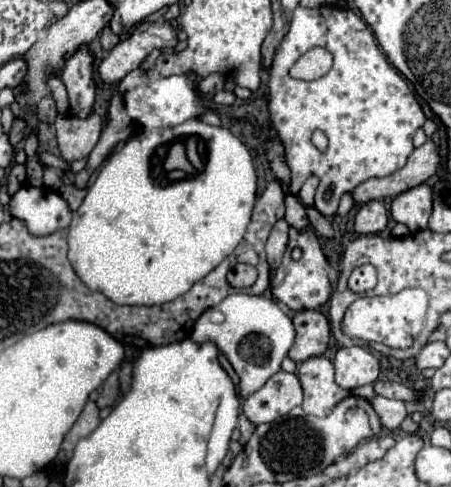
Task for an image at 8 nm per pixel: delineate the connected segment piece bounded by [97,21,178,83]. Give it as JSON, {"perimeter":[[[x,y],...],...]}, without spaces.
{"perimeter":[[[144,21],[137,25],[137,29],[127,39],[119,41],[107,53],[107,57],[97,67],[99,77],[105,83],[121,81],[129,71],[137,69],[153,49],[165,49],[177,44],[177,34],[170,23]]]}

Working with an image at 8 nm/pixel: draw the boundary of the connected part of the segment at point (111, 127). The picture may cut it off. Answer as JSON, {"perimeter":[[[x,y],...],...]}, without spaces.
{"perimeter":[[[115,93],[111,97],[111,101],[109,101],[109,115],[107,117],[109,117],[109,121],[107,121],[107,125],[105,125],[105,129],[101,133],[99,143],[93,147],[93,151],[91,151],[91,155],[87,159],[85,169],[79,171],[77,177],[75,177],[75,185],[77,187],[85,187],[89,177],[91,177],[91,173],[103,163],[107,153],[115,145],[119,145],[119,141],[125,141],[131,135],[133,123],[129,121],[129,117],[127,117],[127,113],[123,109],[123,99],[121,99],[119,93]]]}

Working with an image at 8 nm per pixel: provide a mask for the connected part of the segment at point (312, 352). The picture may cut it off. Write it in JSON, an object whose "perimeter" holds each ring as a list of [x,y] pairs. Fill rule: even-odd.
{"perimeter":[[[299,311],[293,317],[297,331],[295,345],[289,349],[289,357],[295,363],[307,361],[309,357],[323,355],[329,345],[329,321],[319,311]]]}

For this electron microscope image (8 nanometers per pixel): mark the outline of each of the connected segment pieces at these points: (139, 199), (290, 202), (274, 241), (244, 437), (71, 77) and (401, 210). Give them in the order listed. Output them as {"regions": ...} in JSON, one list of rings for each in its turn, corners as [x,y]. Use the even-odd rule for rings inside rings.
{"regions":[[[[193,119],[193,121],[185,121],[177,127],[169,127],[169,129],[151,129],[143,135],[131,137],[107,163],[105,167],[99,171],[97,179],[93,181],[93,185],[89,187],[81,207],[73,213],[73,221],[69,225],[69,263],[73,265],[75,273],[79,275],[79,279],[91,289],[91,291],[101,291],[103,295],[107,295],[113,303],[117,305],[163,305],[169,303],[173,299],[177,299],[179,295],[187,293],[199,279],[203,279],[207,273],[211,273],[225,257],[229,257],[233,253],[233,249],[239,245],[239,241],[245,235],[245,229],[251,222],[251,213],[253,213],[253,203],[257,199],[257,173],[253,167],[253,159],[249,149],[225,127],[213,127],[203,123],[201,119]],[[175,141],[183,141],[187,145],[187,153],[189,153],[189,161],[193,163],[193,167],[197,169],[195,175],[185,177],[181,181],[169,181],[167,171],[163,169],[163,159],[167,149],[171,147],[171,143]]],[[[287,195],[287,199],[285,199],[285,207],[287,207],[285,221],[287,221],[291,227],[295,227],[295,229],[305,229],[305,227],[309,225],[305,207],[299,203],[299,199],[297,199],[295,195]]],[[[277,221],[271,229],[271,235],[267,239],[267,245],[265,245],[265,251],[267,251],[267,261],[271,265],[271,269],[275,269],[279,263],[281,263],[281,257],[285,253],[285,247],[287,247],[287,231],[289,231],[289,225],[285,221]]],[[[243,413],[239,415],[239,431],[241,431],[241,437],[239,437],[241,445],[245,445],[249,441],[249,437],[253,435],[253,431],[255,431],[255,425]]],[[[81,47],[63,67],[61,81],[67,87],[71,109],[69,113],[79,113],[81,119],[85,119],[95,103],[95,83],[91,77],[91,53],[87,47]]],[[[417,185],[407,193],[399,193],[391,199],[391,217],[397,223],[407,225],[411,231],[421,231],[427,227],[431,215],[431,187]]]]}

